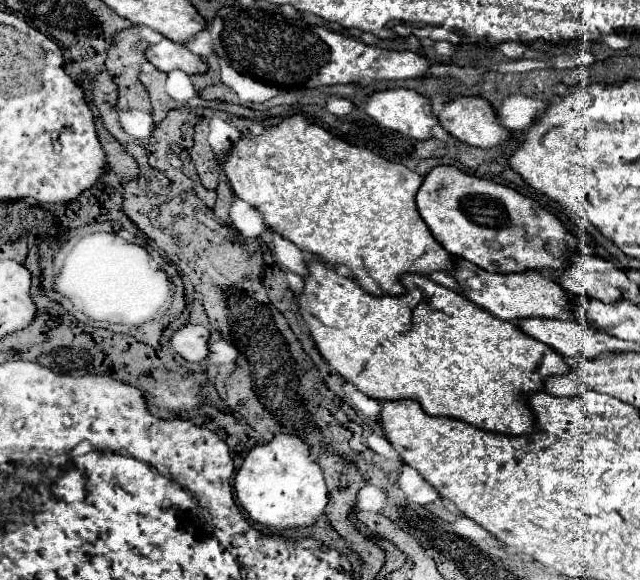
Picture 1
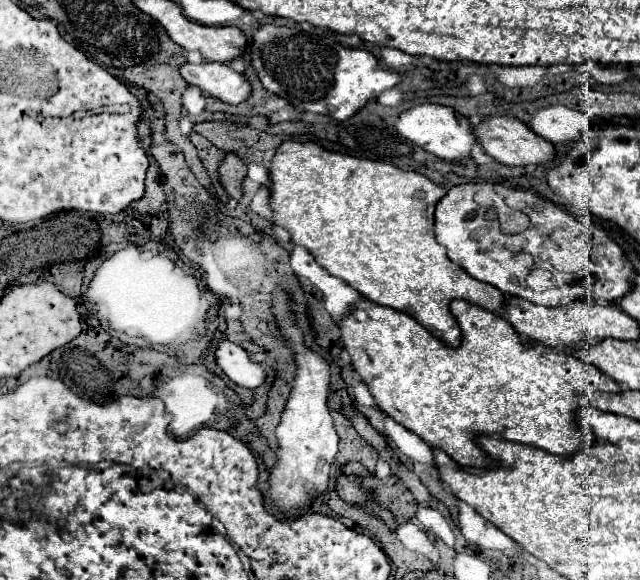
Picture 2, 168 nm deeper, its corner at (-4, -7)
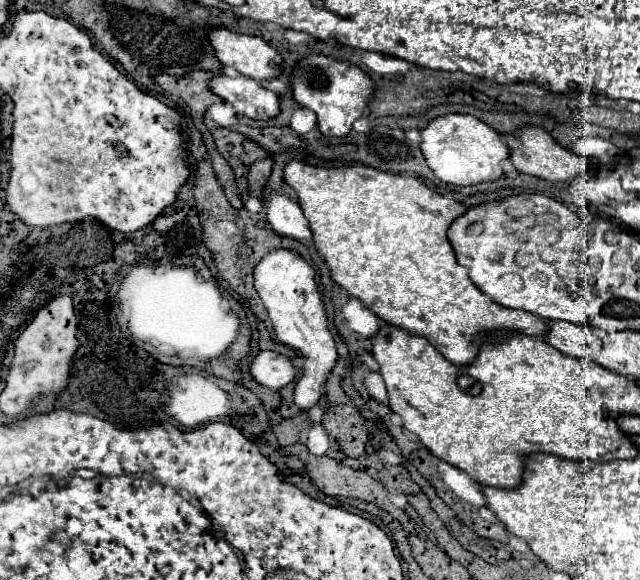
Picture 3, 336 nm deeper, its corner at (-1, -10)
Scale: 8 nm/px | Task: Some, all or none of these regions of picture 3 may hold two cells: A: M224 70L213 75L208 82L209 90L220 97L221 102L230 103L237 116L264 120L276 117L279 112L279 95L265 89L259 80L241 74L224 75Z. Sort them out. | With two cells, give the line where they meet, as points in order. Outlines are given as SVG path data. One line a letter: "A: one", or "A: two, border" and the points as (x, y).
A: one

